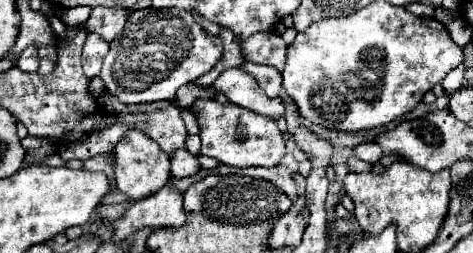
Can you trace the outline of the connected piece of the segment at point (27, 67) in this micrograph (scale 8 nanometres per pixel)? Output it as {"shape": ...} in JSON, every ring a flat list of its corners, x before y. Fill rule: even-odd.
{"shape":[[26,47,24,51,22,51,22,55,20,55,20,61,18,61,18,67,22,69,22,71,28,71,28,73,32,73,32,71,38,71,38,53,36,53,36,47]]}

